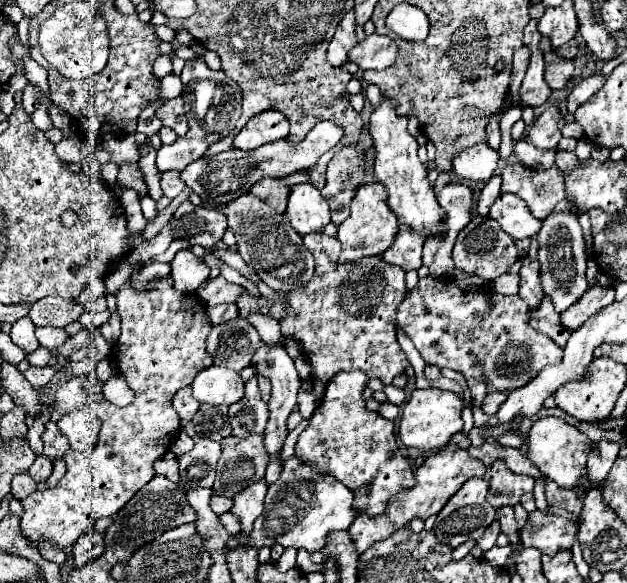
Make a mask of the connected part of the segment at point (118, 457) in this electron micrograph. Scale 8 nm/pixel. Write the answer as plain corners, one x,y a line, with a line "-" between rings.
128,277
118,289
116,297
118,297
118,313
122,317
122,333
118,339
122,343
118,343
116,347
116,365
124,375
128,387
134,389
136,397
128,407
108,405
108,401
96,403
98,419
102,421
100,441
96,449
92,449
92,453
80,453
70,447
70,453
64,457
68,471
64,473
60,483
54,489
36,491
26,499
22,499
22,507
24,507
22,533
36,545
40,545
42,537
56,543
60,549
74,545
76,539
88,533
90,527
100,517
116,515
122,509
122,505
128,499
132,499
132,493
138,493
156,475
154,461
168,451
172,439
178,437
180,433
180,417
172,409
174,393
190,385
202,369
212,365
212,357
206,351
206,337
212,331
212,323
206,313
206,305
198,295
176,291
172,285
172,277
164,277
162,281
154,279
150,285
138,291
130,285
130,277

